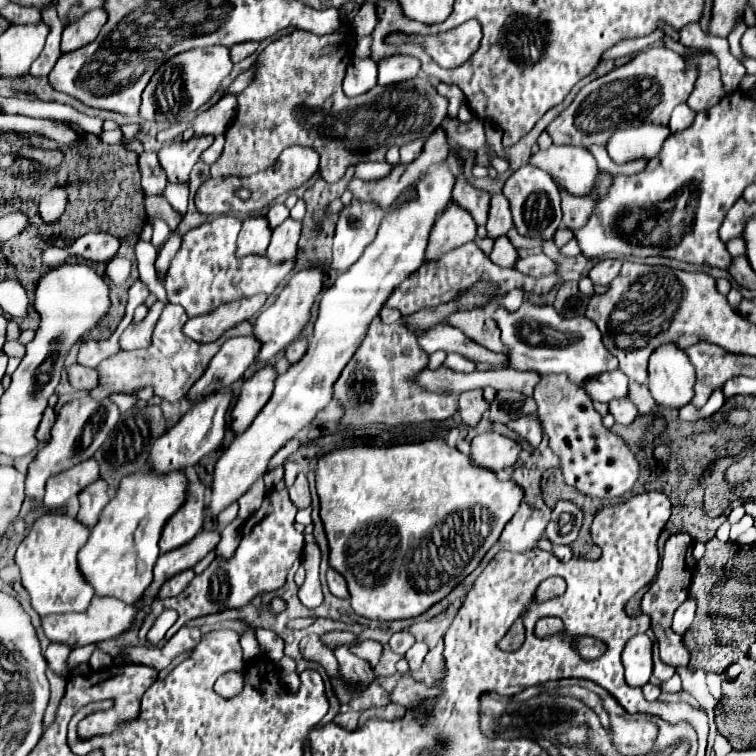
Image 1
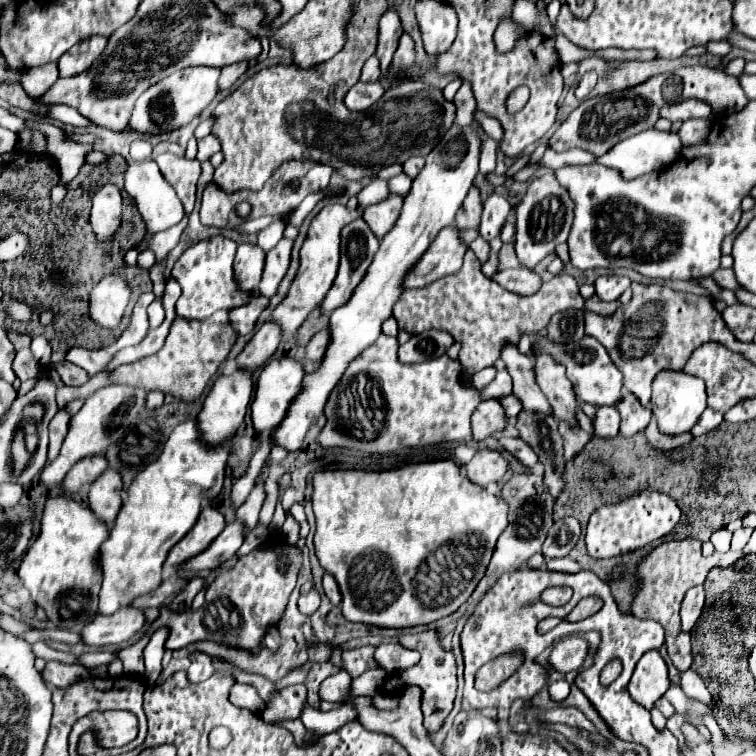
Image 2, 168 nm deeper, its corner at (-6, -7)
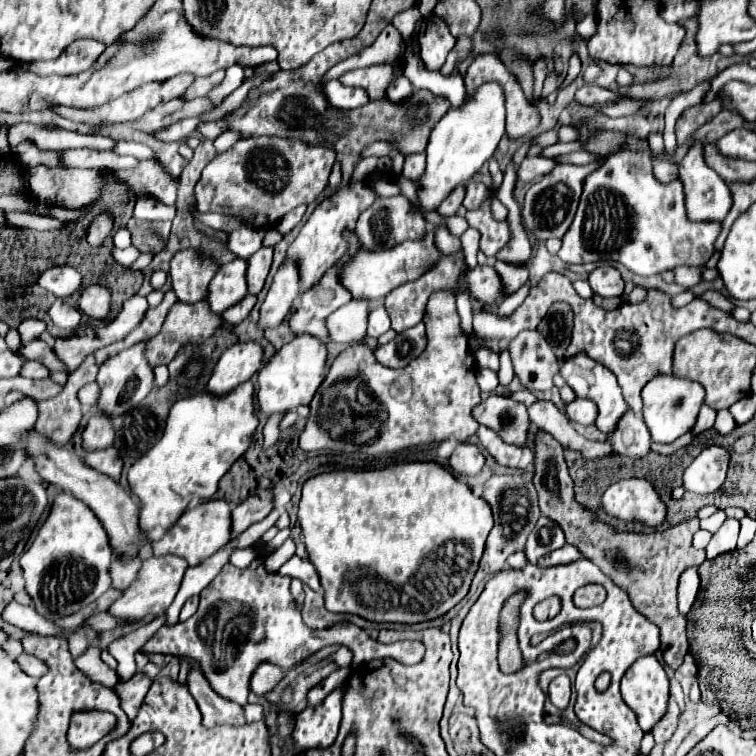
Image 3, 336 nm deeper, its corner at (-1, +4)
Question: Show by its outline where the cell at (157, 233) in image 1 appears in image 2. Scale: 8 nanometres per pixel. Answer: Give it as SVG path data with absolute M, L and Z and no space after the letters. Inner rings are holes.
M153 160L135 162L127 168L127 172L125 172L125 190L135 198L137 208L139 208L149 232L167 230L167 228L175 226L185 214L183 204L179 204L179 198L175 196L175 188L171 188L171 184L167 184L167 180L163 180L163 174L159 172L159 168Z

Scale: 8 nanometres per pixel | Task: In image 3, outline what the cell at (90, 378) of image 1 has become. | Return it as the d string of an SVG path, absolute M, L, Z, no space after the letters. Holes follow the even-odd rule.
M40 339L36 341L30 341L30 343L22 343L18 353L26 359L32 359L32 361L40 361L44 363L50 371L64 371L64 365L62 361L58 361L58 357L54 355L54 351Z

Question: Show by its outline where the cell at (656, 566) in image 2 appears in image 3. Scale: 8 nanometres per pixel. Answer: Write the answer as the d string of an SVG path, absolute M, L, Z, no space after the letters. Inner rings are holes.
M542 431L538 433L534 443L536 443L534 487L538 491L538 503L542 515L554 519L562 527L566 541L578 547L582 557L596 563L604 575L608 575L620 589L624 589L630 595L632 605L636 605L636 609L644 617L648 617L654 625L658 625L664 663L670 669L678 669L688 653L690 643L686 637L686 617L678 611L676 587L678 587L678 577L686 567L698 567L706 559L704 551L696 551L692 547L692 535L698 531L700 521L688 519L682 521L680 525L668 527L664 531L652 531L652 533L630 533L630 531L618 533L612 529L612 525L596 519L596 515L590 509L578 505L578 501L574 499L572 479L564 463L562 445L558 445L554 437Z

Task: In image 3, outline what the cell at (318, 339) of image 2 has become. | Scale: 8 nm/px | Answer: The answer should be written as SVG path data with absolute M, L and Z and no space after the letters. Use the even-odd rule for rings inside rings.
M352 299L328 317L328 331L336 343L360 343L368 327L368 301Z

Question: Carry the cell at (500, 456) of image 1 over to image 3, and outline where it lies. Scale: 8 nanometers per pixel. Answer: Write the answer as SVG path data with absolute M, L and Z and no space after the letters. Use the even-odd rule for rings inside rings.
M460 443L460 445L452 451L452 455L450 455L450 459L448 459L450 469L452 469L454 473L466 475L466 477L480 473L482 467L484 467L484 463L486 463L486 459L484 459L484 455L480 453L480 449L478 449L476 445L470 445L470 443Z

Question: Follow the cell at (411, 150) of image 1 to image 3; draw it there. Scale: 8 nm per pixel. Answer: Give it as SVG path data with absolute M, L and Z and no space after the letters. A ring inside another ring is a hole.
M424 153L406 155L406 159L404 159L404 171L402 171L402 175L406 179L418 181L418 177L422 175L422 169L426 169L426 155Z

